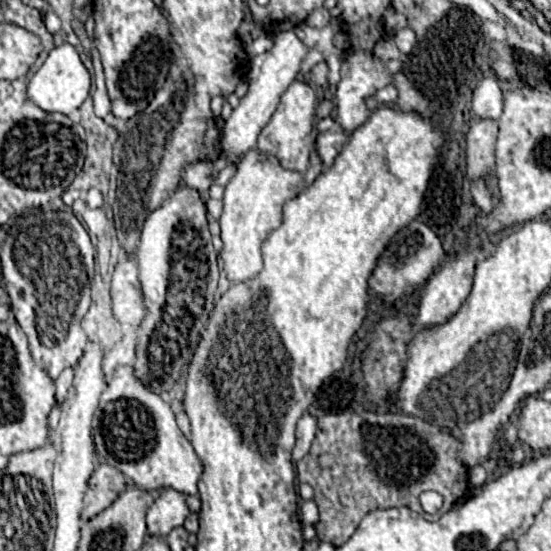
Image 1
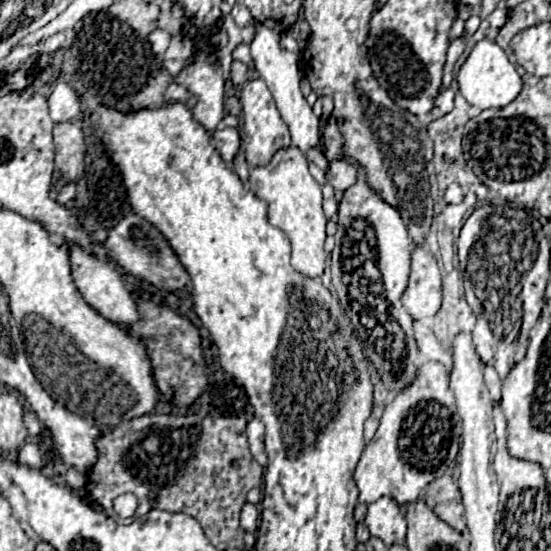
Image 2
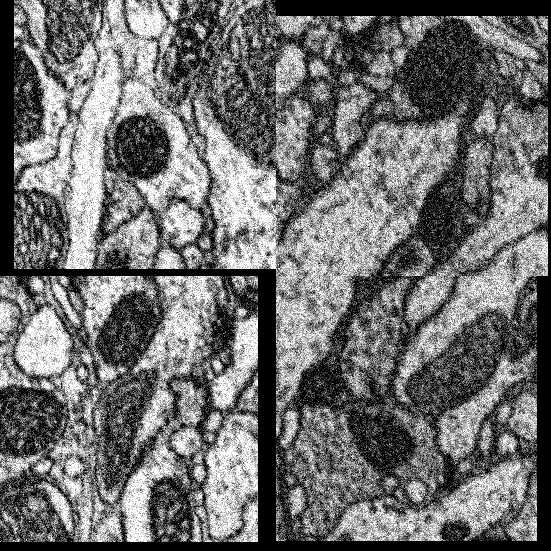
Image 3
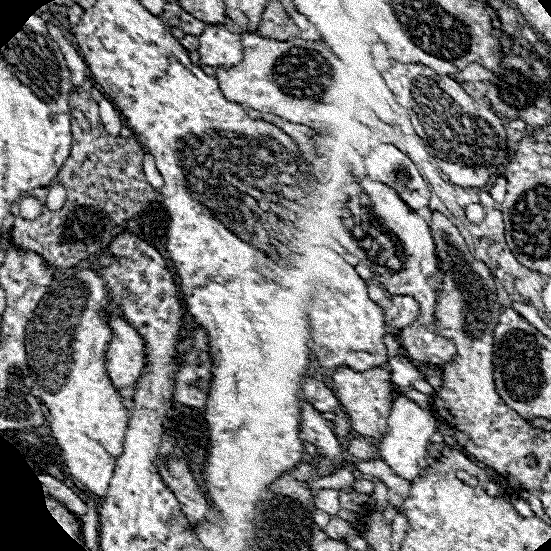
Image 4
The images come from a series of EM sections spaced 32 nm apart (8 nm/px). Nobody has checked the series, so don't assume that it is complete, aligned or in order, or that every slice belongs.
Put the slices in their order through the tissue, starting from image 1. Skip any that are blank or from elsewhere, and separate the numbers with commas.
1, 2, 3, 4

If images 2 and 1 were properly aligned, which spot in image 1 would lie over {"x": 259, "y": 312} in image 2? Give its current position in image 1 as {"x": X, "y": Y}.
{"x": 302, "y": 313}

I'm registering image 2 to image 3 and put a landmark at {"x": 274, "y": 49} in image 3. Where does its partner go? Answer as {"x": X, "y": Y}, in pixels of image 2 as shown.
{"x": 297, "y": 330}

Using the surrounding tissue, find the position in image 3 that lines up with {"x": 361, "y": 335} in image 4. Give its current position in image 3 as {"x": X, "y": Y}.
{"x": 235, "y": 444}

